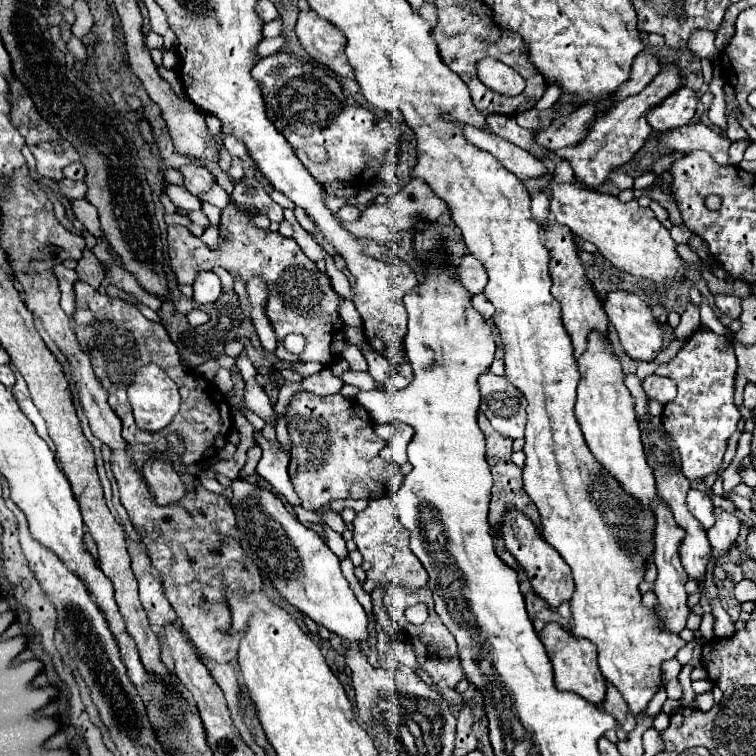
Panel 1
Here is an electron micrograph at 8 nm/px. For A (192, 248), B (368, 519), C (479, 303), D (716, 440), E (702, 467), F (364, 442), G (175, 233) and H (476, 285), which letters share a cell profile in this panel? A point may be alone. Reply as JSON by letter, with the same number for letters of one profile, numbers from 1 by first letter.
{"A":1,"B":2,"C":3,"D":4,"E":4,"F":5,"G":1,"H":6}

